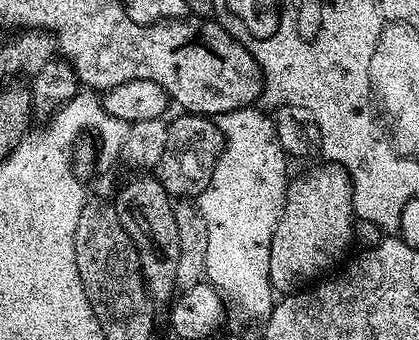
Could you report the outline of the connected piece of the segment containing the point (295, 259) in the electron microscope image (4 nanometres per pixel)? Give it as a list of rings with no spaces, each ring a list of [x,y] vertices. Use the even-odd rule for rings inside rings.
[[[323,162],[320,168],[309,169],[308,172],[301,173],[296,180],[294,177],[287,185],[287,201],[283,203],[283,213],[277,222],[277,230],[273,234],[269,250],[269,278],[272,289],[276,293],[287,294],[300,286],[310,285],[324,274],[330,273],[332,271],[330,268],[346,254],[347,247],[352,247],[356,219],[351,176],[341,165]]]

